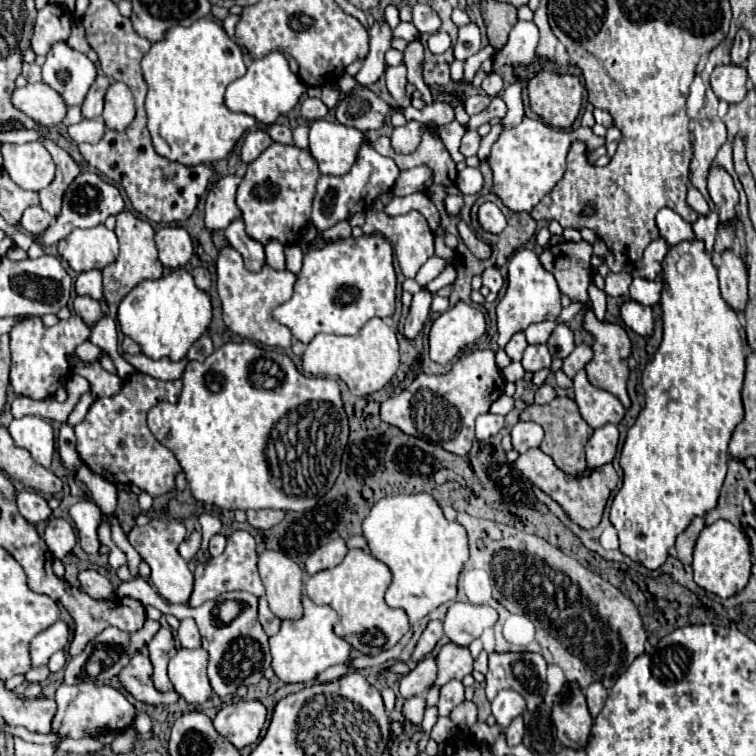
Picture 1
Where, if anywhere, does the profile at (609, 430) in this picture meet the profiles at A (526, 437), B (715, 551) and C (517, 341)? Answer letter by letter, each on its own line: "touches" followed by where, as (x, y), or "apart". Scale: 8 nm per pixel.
A: apart
B: apart
C: apart

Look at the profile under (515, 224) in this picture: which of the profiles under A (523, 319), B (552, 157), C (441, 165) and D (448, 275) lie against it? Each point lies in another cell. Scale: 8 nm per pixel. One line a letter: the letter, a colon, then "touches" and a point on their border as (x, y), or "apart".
A: touches (514, 252)
B: touches (507, 206)
C: apart
D: apart

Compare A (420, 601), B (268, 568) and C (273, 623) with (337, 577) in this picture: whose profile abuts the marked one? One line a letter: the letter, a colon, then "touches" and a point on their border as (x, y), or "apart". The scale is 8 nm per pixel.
A: touches (388, 587)
B: touches (303, 585)
C: apart

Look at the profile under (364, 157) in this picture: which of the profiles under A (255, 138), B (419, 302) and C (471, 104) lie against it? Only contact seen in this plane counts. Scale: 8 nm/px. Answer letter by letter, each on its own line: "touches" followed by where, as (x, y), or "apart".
A: apart
B: apart
C: apart

